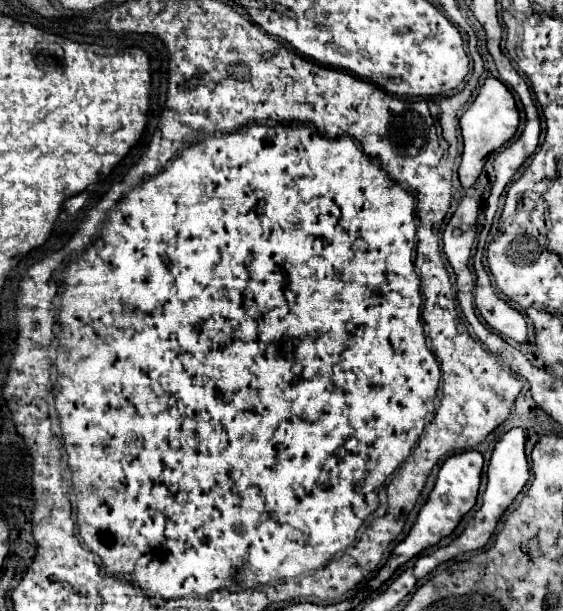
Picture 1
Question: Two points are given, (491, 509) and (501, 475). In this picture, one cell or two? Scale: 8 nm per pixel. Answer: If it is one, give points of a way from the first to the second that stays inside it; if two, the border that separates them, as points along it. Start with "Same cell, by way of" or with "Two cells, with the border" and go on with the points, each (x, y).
Same cell, by way of (496, 491)

